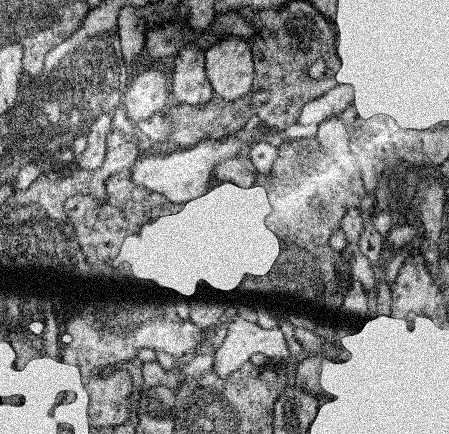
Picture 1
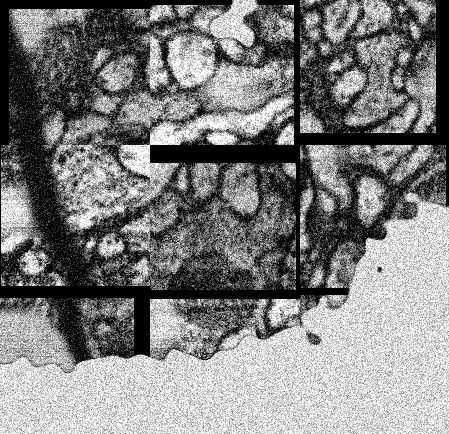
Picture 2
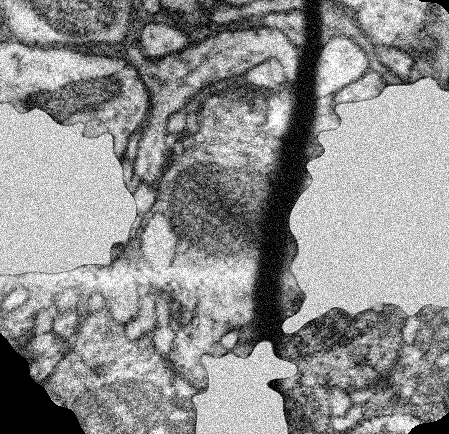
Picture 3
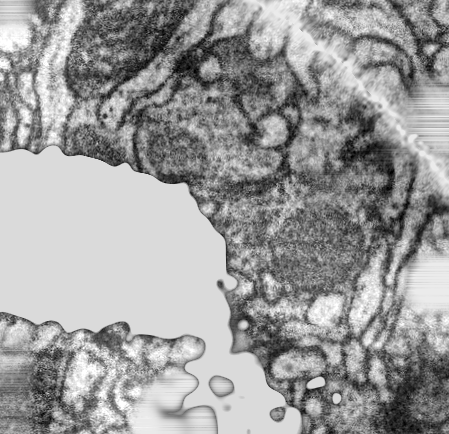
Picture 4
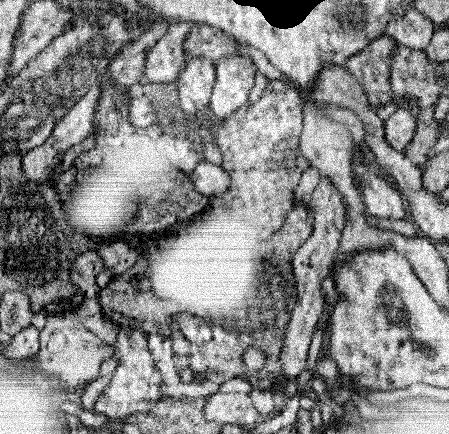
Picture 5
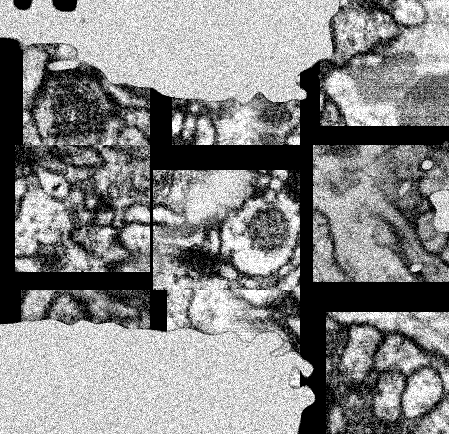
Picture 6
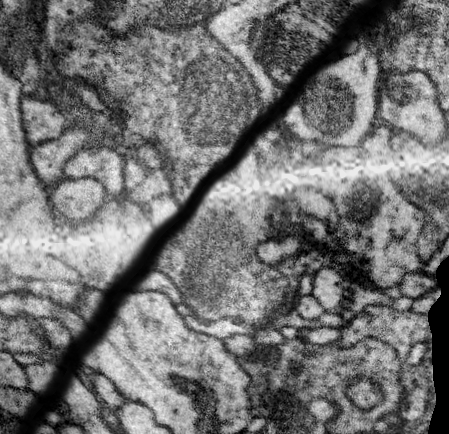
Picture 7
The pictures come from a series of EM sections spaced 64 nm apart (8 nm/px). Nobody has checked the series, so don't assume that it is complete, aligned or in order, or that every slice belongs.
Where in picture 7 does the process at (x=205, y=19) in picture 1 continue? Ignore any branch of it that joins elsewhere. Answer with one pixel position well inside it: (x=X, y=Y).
(x=48, y=161)

